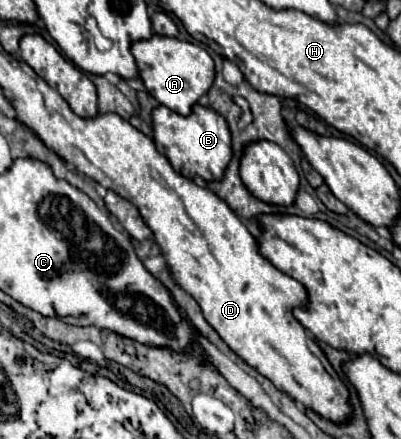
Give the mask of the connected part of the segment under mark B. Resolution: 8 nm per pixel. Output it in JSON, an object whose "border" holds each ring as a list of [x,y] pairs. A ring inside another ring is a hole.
{"border":[[[161,105],[153,111],[153,133],[157,149],[165,153],[173,169],[183,177],[201,177],[207,183],[221,181],[225,177],[225,169],[233,159],[231,133],[227,121],[211,107],[195,105],[189,117],[181,117],[179,113]]]}

